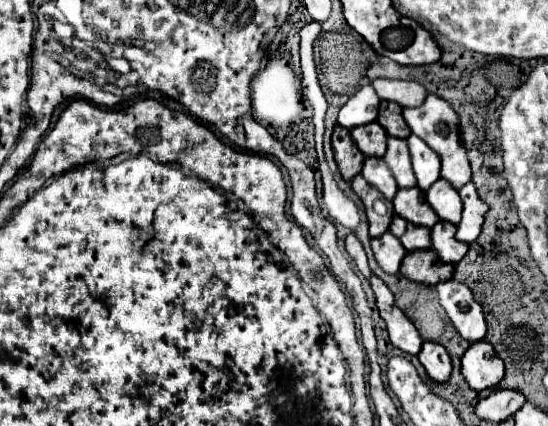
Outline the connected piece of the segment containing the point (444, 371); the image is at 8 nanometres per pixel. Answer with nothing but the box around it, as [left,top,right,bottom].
[419,342,451,384]

